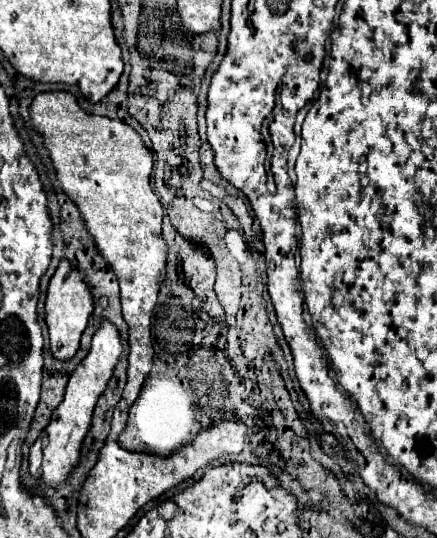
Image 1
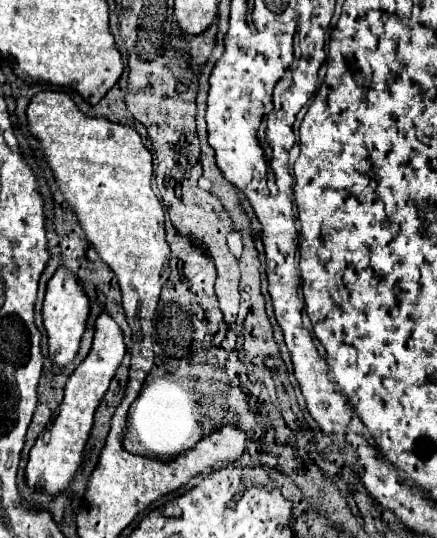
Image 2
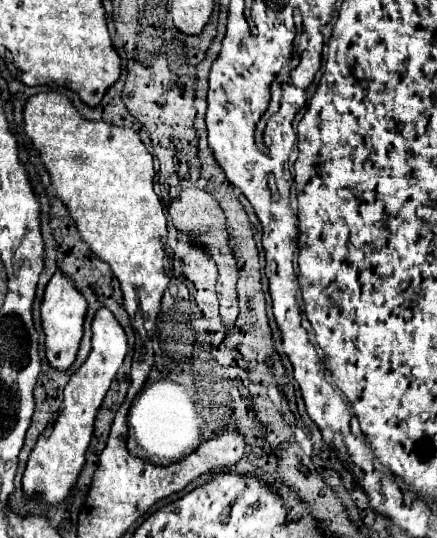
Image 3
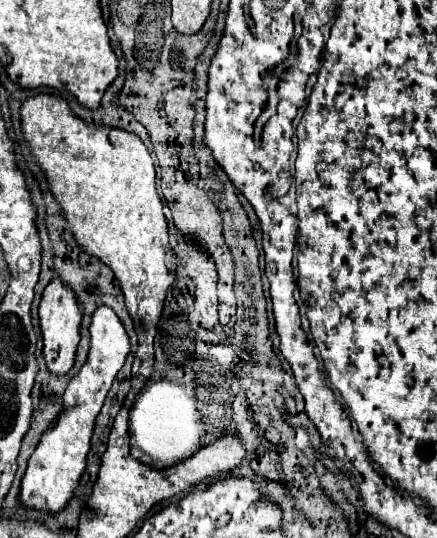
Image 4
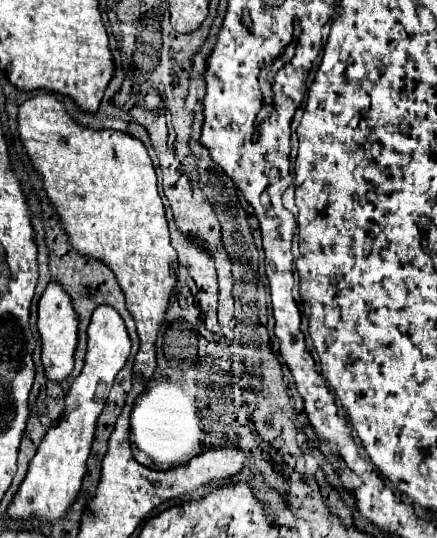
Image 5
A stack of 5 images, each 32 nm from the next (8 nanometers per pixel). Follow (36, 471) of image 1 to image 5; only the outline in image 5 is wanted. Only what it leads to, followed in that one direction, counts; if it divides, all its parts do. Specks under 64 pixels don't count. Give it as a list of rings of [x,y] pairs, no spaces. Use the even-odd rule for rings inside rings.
[[[100,306],[94,310],[88,326],[88,354],[84,360],[82,372],[72,380],[66,392],[66,406],[62,416],[50,430],[44,434],[36,454],[28,464],[26,478],[20,484],[20,490],[8,508],[10,518],[30,518],[32,514],[44,520],[60,520],[72,506],[78,496],[82,478],[86,474],[86,460],[92,448],[96,420],[104,408],[108,392],[116,374],[126,364],[130,354],[130,338],[124,326],[124,320],[112,306]]]

